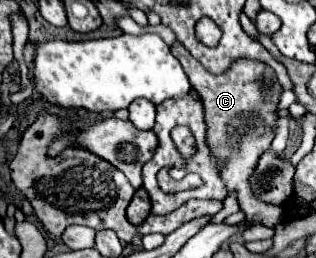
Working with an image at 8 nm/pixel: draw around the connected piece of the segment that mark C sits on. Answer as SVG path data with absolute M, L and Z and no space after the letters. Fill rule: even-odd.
M176 40L170 46L174 58L182 64L190 86L198 92L200 102L204 106L206 118L206 142L210 154L218 158L218 170L222 170L222 182L226 182L226 192L236 192L236 200L246 218L254 218L264 214L268 206L262 200L256 200L250 190L250 174L258 164L262 152L266 152L276 136L276 120L278 120L278 102L282 94L282 86L270 66L264 62L254 62L250 58L238 58L232 62L230 70L224 74L210 74L194 56L184 50L184 46Z

